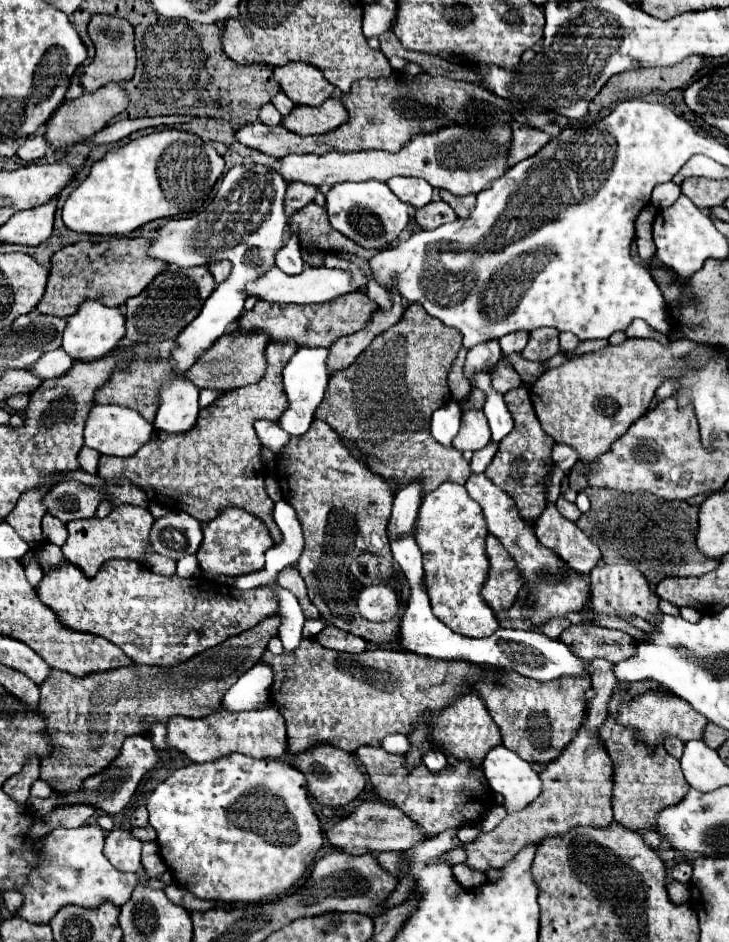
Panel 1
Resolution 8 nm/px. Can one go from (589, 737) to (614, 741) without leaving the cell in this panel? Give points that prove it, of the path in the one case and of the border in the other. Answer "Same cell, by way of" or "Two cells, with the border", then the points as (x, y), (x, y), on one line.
Two cells, with the border (613, 761), (609, 756), (609, 752), (607, 752), (607, 748), (605, 748), (605, 743), (599, 736), (599, 730), (606, 720)

